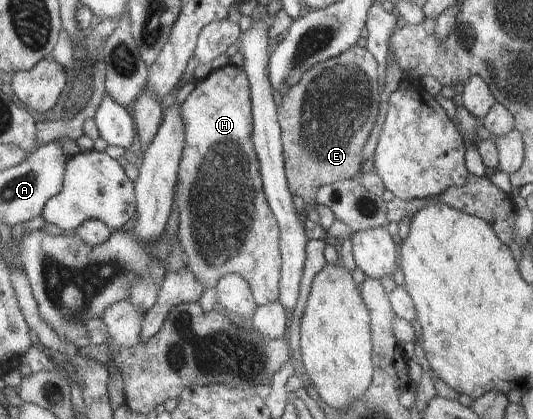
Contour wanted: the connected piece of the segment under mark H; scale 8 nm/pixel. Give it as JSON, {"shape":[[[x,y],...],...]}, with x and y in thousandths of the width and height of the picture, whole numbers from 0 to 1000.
{"shape":[[[433,150],[407,167],[398,167],[396,174],[377,196],[368,198],[366,212],[351,239],[338,251],[334,260],[345,298],[345,348],[341,372],[334,399],[334,425],[326,446],[326,480],[332,482],[332,506],[336,508],[336,558],[334,568],[343,589],[345,640],[358,649],[366,671],[383,690],[405,687],[411,668],[443,652],[456,659],[456,666],[467,678],[473,695],[475,714],[484,730],[501,728],[522,718],[523,709],[523,673],[525,673],[525,637],[529,618],[525,611],[523,578],[525,556],[514,513],[508,508],[503,492],[499,465],[493,451],[492,422],[488,415],[488,389],[482,368],[477,358],[473,339],[475,291],[473,291],[473,246],[469,198],[465,196],[460,167],[456,160],[445,160]]]}

